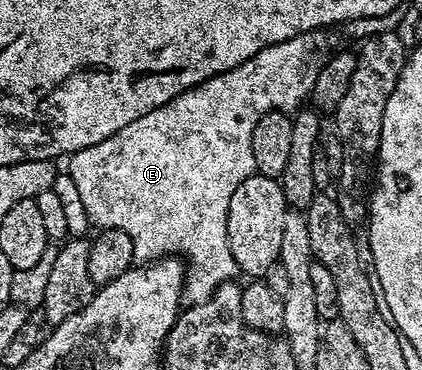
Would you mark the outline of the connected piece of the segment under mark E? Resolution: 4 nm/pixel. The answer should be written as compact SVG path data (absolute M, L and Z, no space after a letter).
M329 30L301 32L295 38L287 38L287 42L268 44L263 50L259 50L259 54L255 54L247 62L243 62L223 74L212 76L210 80L205 80L195 88L188 88L183 94L171 98L171 102L151 110L151 114L143 114L143 118L135 118L135 122L123 126L123 130L111 134L111 138L107 138L95 146L87 146L68 157L67 175L75 182L75 186L79 186L79 198L83 198L83 206L87 209L90 225L96 226L98 229L118 228L123 230L123 234L127 234L131 238L131 242L135 242L134 261L140 262L142 265L152 264L166 258L183 258L186 267L183 300L186 305L192 306L207 302L207 298L211 298L215 294L215 290L219 286L223 286L223 282L234 279L238 275L239 269L235 262L235 254L231 254L231 246L227 242L227 210L231 206L231 194L235 194L235 190L239 190L241 183L257 172L255 154L251 150L251 134L255 130L257 119L264 112L271 112L278 106L285 106L281 104L301 106L306 103L307 89L312 90L315 86L316 76L331 55L333 48L331 47L333 44L331 33L332 31Z

